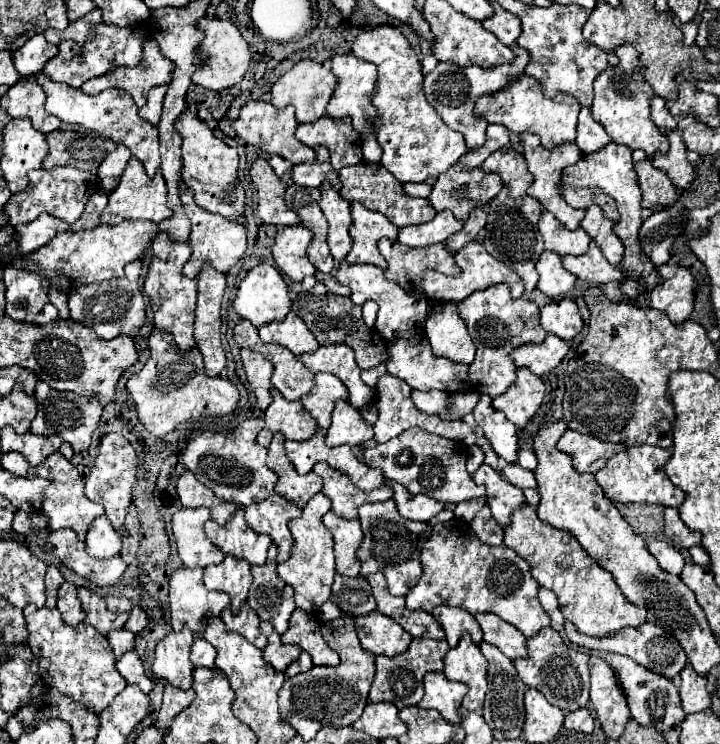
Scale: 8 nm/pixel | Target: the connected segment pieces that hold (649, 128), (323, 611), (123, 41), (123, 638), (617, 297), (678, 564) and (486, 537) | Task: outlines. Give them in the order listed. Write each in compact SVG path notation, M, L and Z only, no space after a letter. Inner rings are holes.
M628 44L616 46L614 54L618 56L620 64L616 68L608 68L602 74L598 74L598 80L594 82L594 104L590 108L594 120L604 126L612 142L624 144L632 150L642 148L648 154L648 158L652 158L652 154L658 150L668 152L668 140L650 120L650 98L654 90L642 76L640 54L636 52L636 48Z
M326 602L322 608L320 608L320 614L318 614L318 618L322 620L322 622L328 622L328 620L334 620L334 618L340 618L342 616L342 610L336 606L336 604L332 604L332 602Z
M102 22L92 30L92 34L88 36L88 40L82 46L72 40L62 40L58 46L58 54L46 62L42 72L52 82L64 82L72 88L80 88L86 80L98 78L118 66L138 66L142 60L144 42L148 38L150 38L150 32L144 24L128 24L128 26L120 28L116 24Z
M118 630L118 632L110 632L108 636L108 642L110 642L110 646L112 646L112 650L114 650L114 656L116 656L116 660L124 654L124 652L128 652L128 650L132 650L134 648L134 634L128 634L126 630Z
M609 282L601 286L602 290L606 292L606 296L613 302L626 302L622 292L620 292L620 282Z
M648 542L650 554L658 560L660 568L670 574L680 574L684 568L684 558L676 546L670 542Z
M488 504L482 506L482 510L474 516L474 520L470 522L470 526L472 526L472 530L476 532L476 536L478 536L484 544L490 544L490 546L502 544L504 528L492 518Z

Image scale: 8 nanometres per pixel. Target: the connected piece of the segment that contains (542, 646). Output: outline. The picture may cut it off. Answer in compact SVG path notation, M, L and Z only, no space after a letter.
M552 628L540 630L536 636L526 640L528 656L514 660L520 680L528 688L536 688L548 696L552 706L558 706L564 712L572 712L584 708L588 704L588 688L590 688L590 672L588 672L588 654L568 646L558 632Z

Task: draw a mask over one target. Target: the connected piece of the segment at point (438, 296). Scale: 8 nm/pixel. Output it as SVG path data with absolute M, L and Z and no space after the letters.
M470 242L468 246L464 246L460 252L456 252L456 264L458 268L462 270L460 276L442 276L440 272L426 272L424 276L424 292L430 300L444 300L444 302L458 302L460 298L466 298L468 294L476 292L476 290L486 290L488 286L494 286L494 284L500 284L500 282L506 282L512 290L512 296L520 298L524 294L524 282L520 280L520 276L516 276L516 272L506 266L504 262L492 258L482 244L478 242Z

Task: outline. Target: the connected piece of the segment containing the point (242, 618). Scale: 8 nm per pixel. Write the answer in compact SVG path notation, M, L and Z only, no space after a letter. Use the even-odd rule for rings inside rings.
M244 602L240 606L240 612L238 614L232 614L230 608L226 608L220 618L224 620L226 628L230 632L236 632L240 636L244 636L248 642L252 642L254 646L258 646L260 650L264 650L266 646L266 636L258 630L258 624L260 624L260 618L256 616L256 612Z

